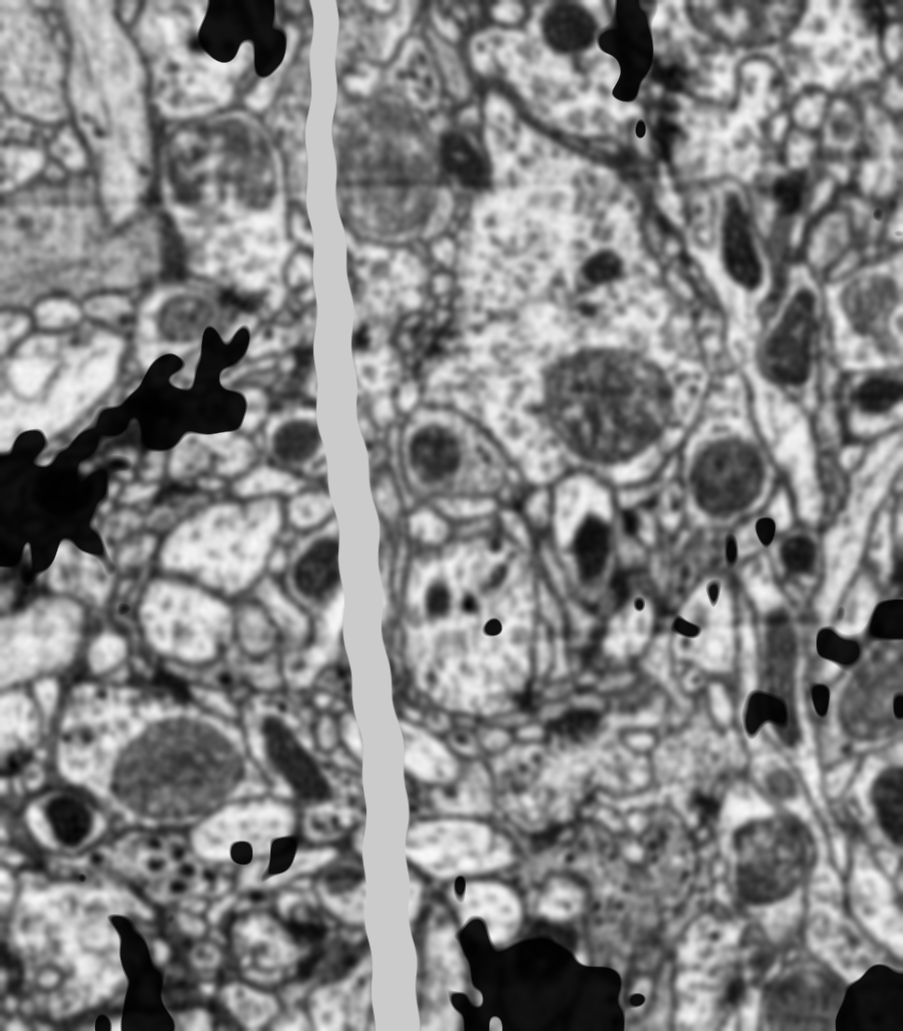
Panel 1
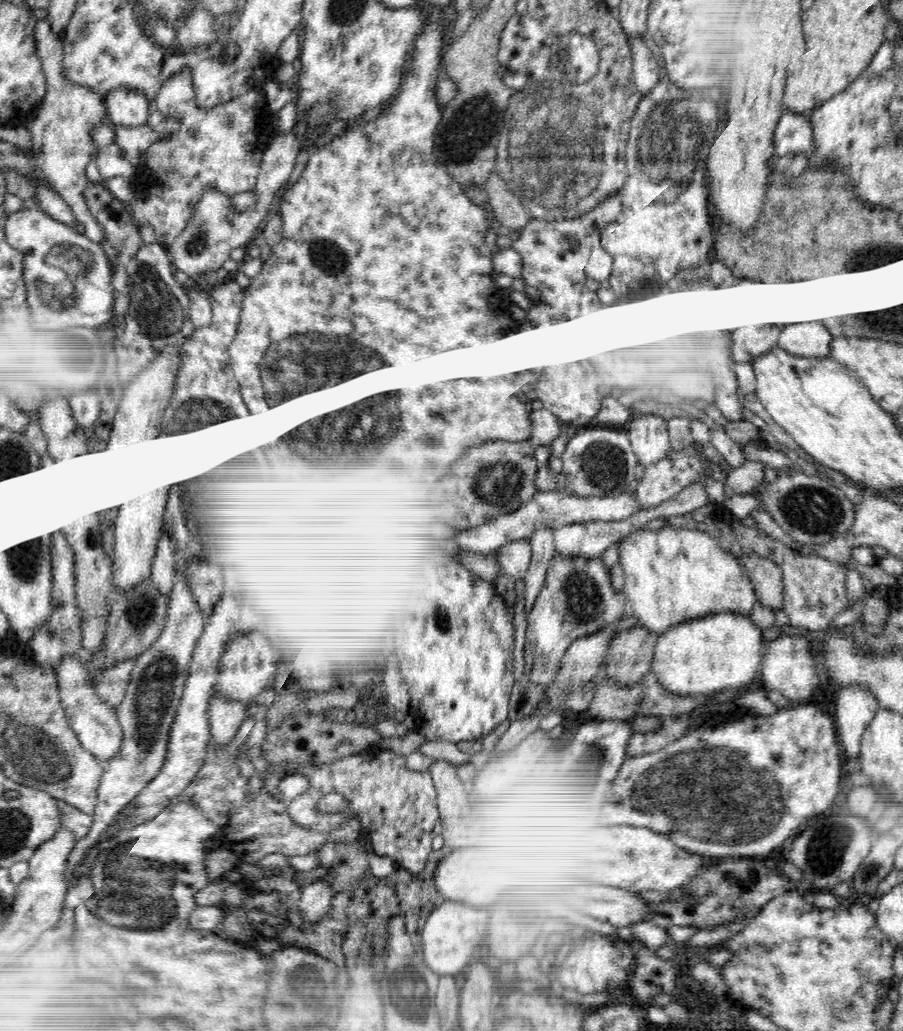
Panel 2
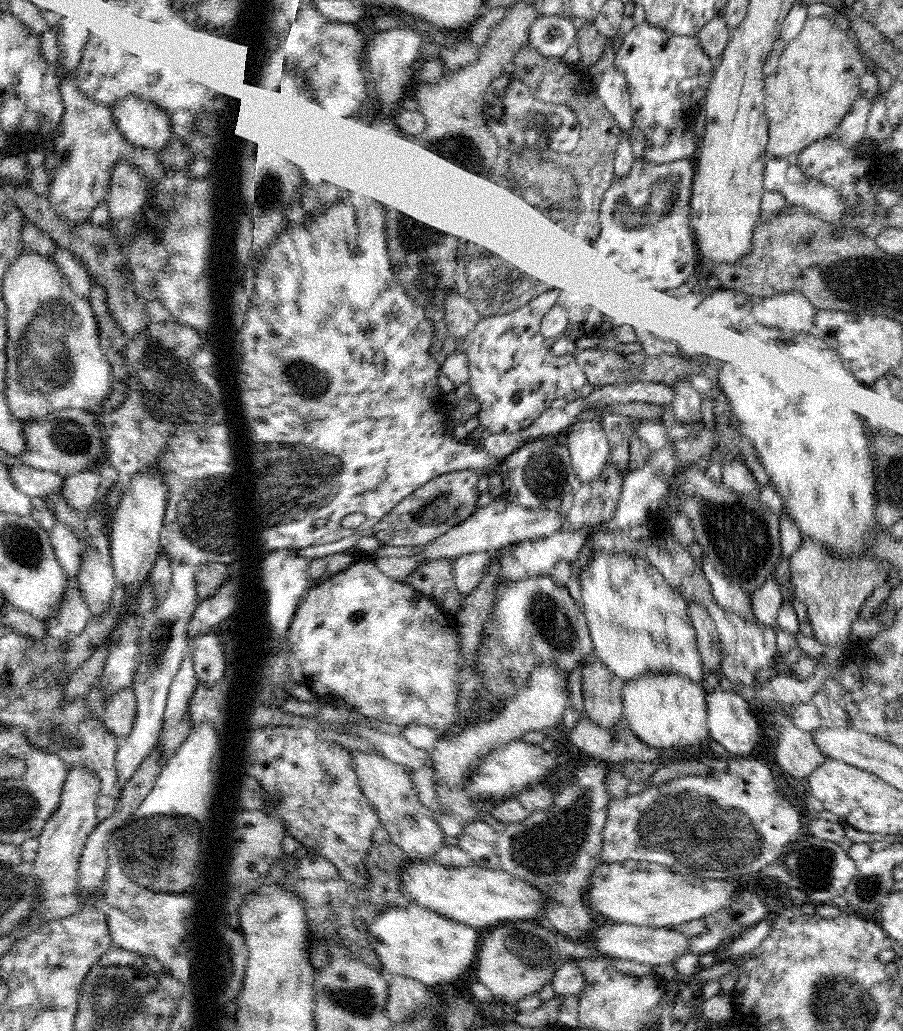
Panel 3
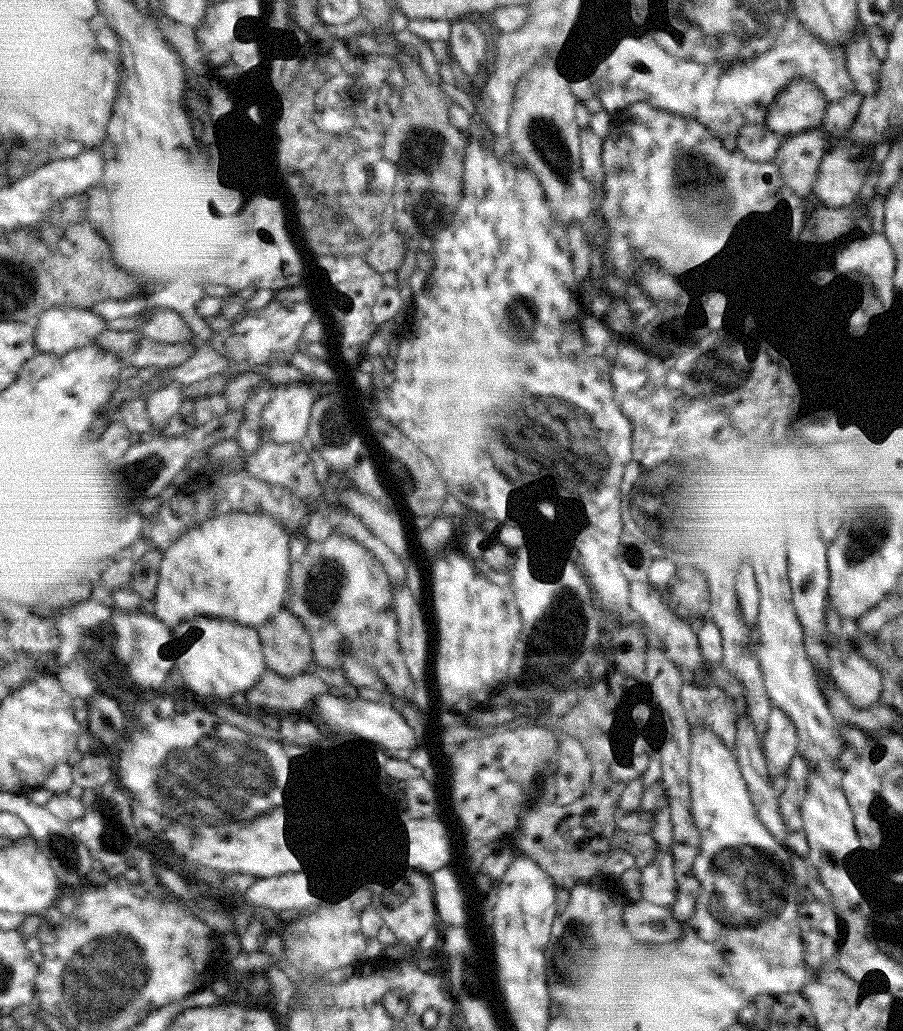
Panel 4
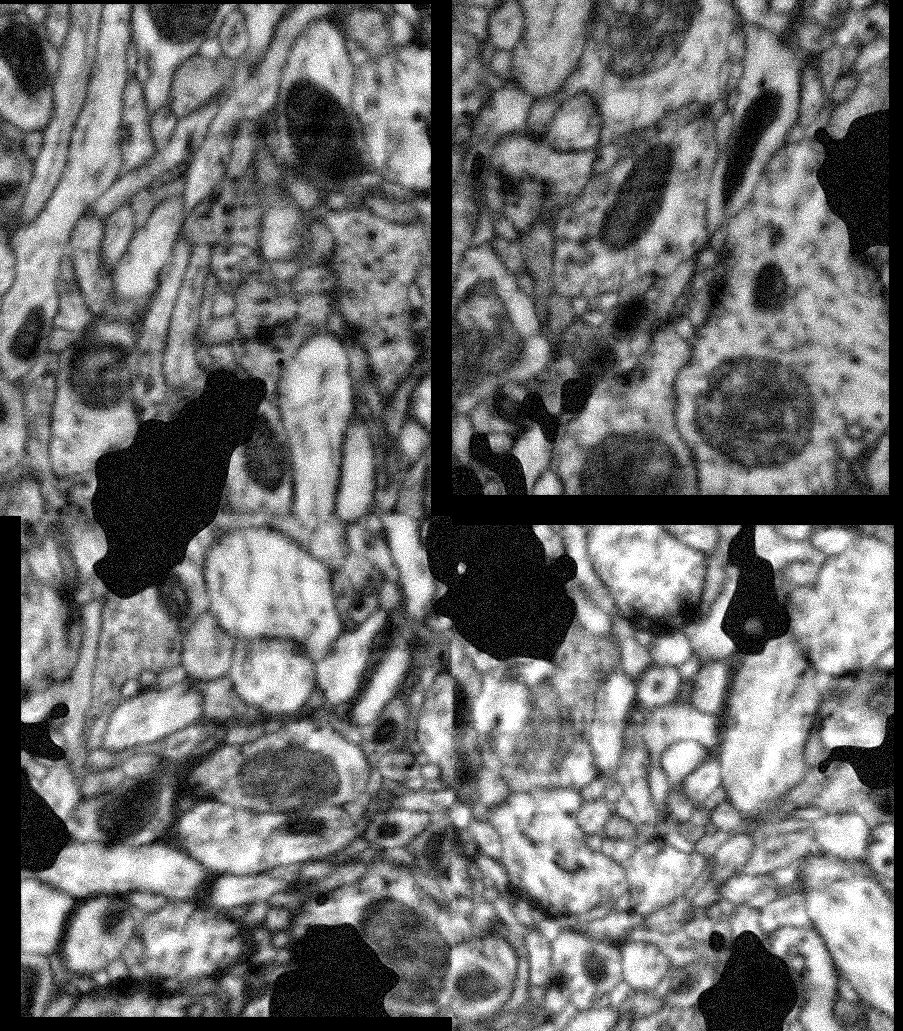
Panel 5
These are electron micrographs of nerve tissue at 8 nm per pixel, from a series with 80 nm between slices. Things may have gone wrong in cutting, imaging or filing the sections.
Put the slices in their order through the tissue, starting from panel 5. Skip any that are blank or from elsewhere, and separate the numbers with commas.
5, 4, 3, 2, 1

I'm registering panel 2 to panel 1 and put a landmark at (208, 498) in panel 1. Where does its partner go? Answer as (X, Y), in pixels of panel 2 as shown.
(685, 513)

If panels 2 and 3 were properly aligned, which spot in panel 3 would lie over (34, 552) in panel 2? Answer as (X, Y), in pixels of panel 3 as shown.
(28, 536)

